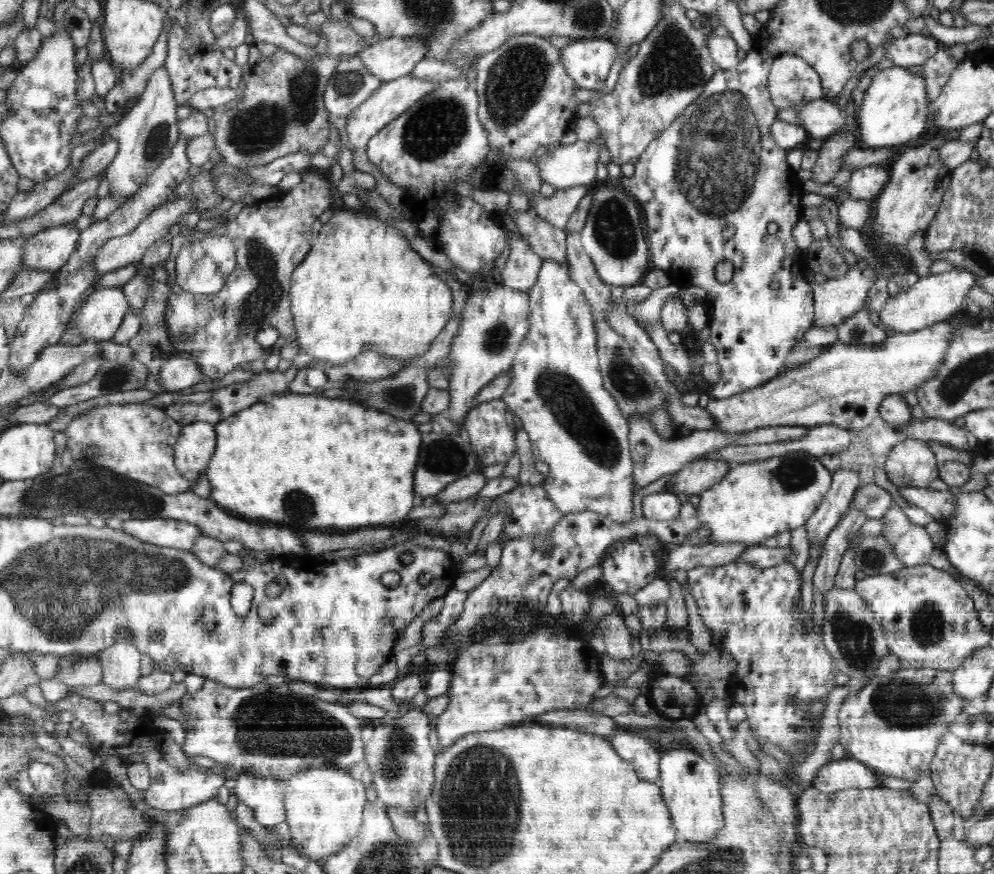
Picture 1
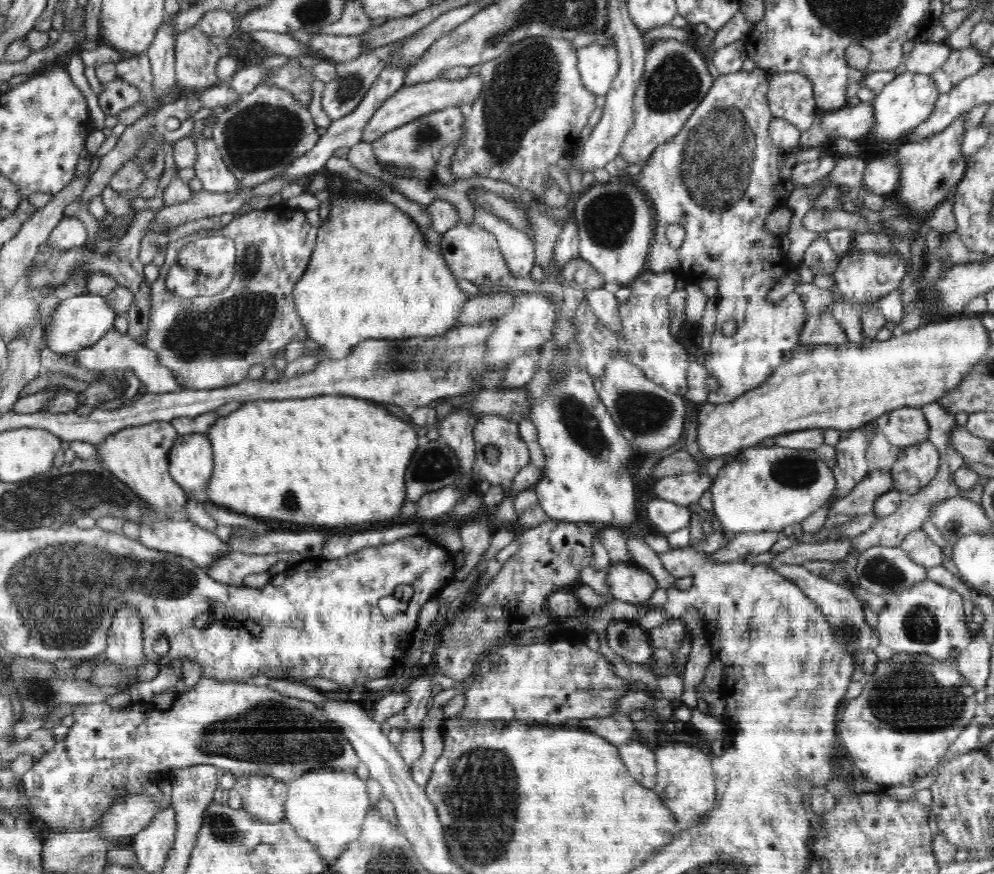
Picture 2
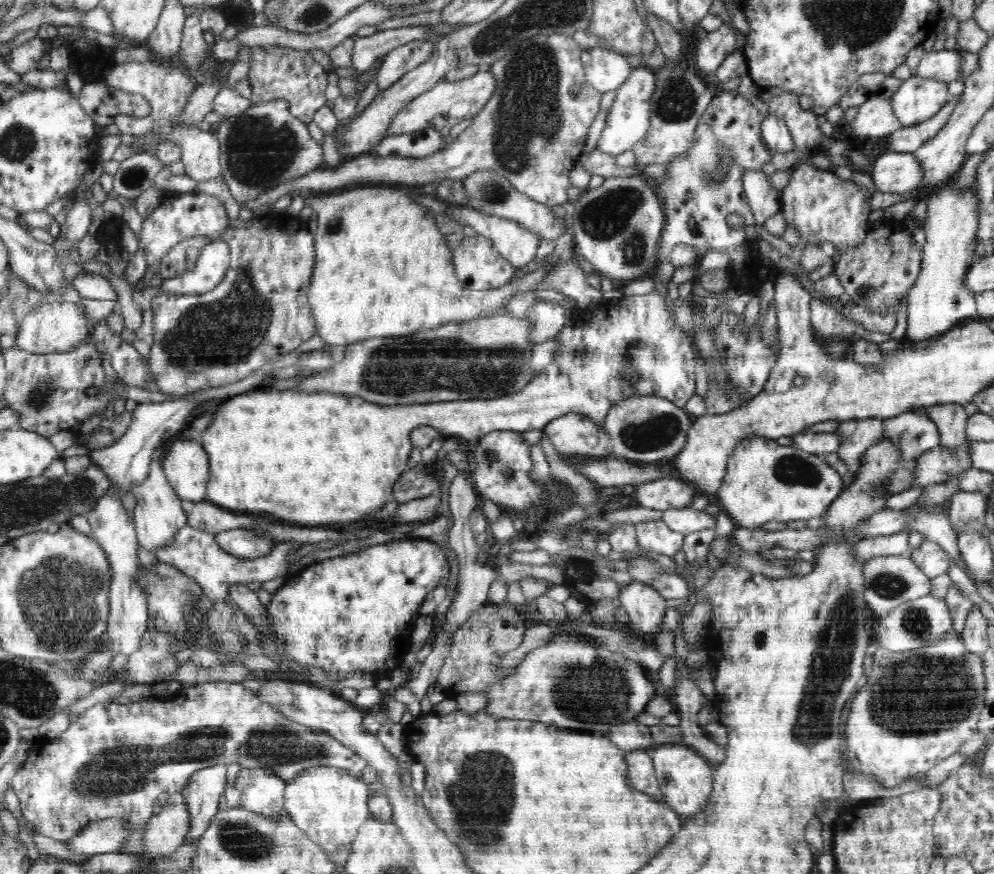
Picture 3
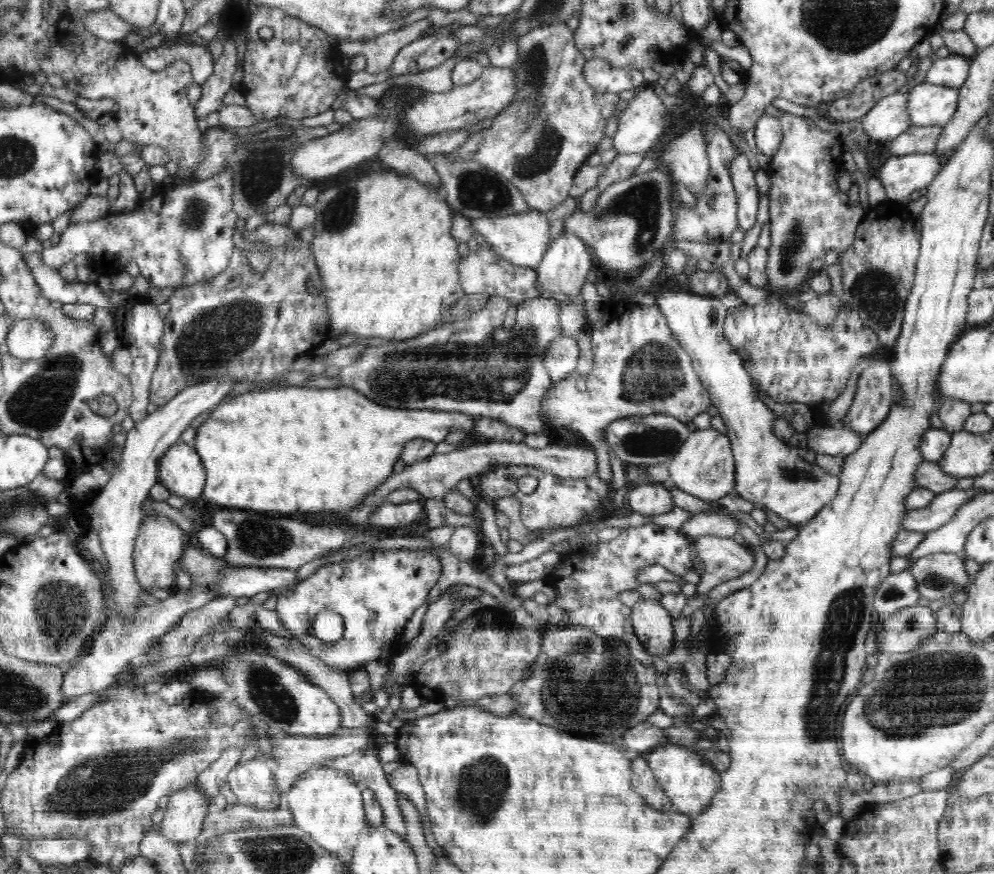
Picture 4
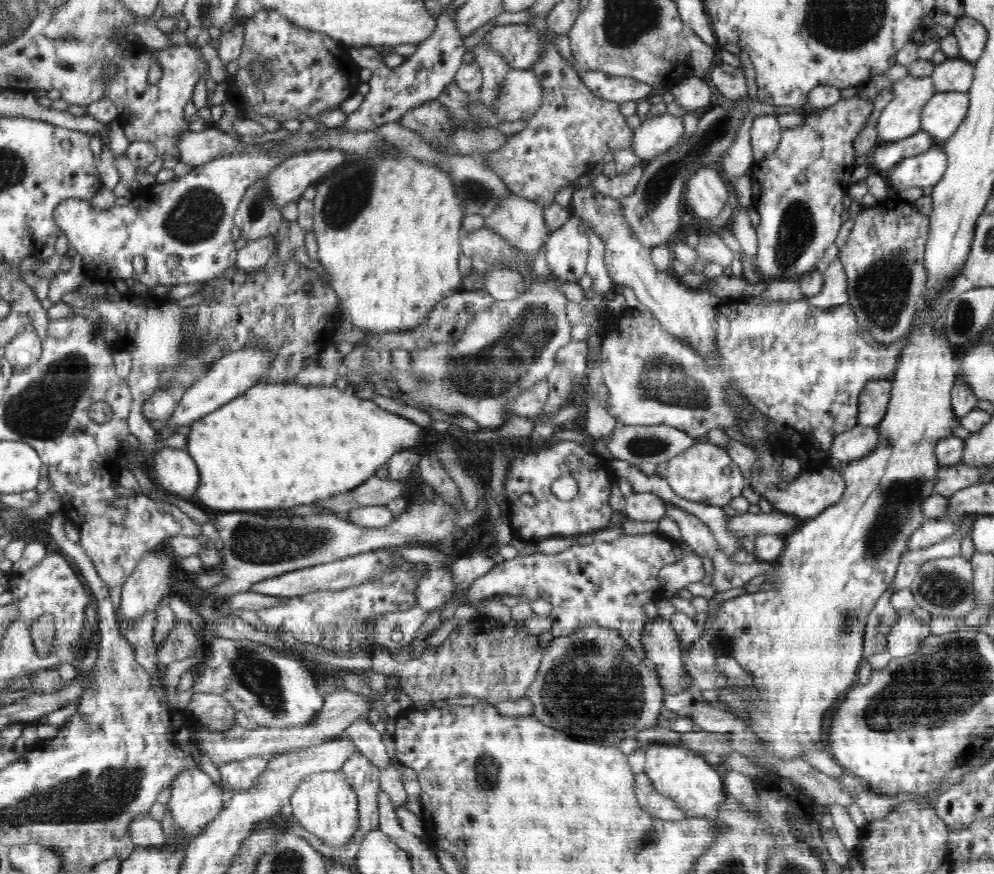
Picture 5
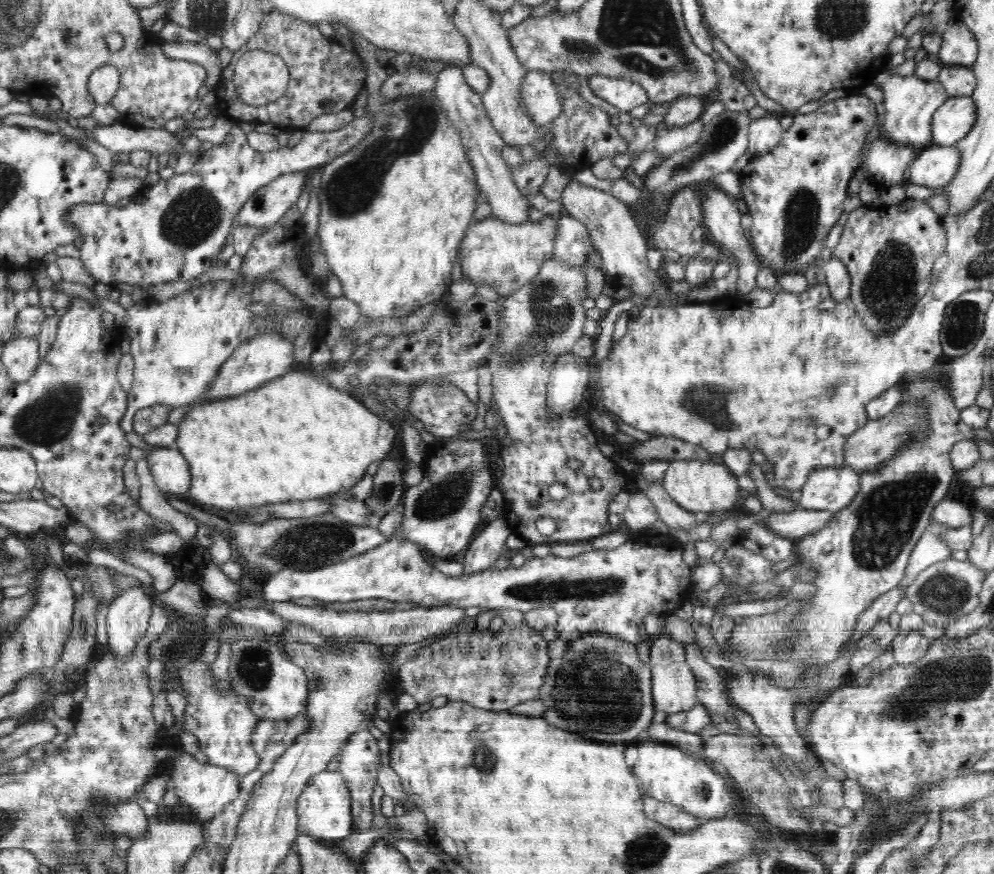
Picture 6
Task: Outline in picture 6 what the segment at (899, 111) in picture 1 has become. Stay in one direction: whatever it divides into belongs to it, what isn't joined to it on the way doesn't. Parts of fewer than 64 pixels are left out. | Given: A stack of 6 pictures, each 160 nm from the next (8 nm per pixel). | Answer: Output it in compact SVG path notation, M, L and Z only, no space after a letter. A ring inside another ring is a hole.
M950 97L938 108L932 120L934 145L952 146L968 135L977 120L971 97Z

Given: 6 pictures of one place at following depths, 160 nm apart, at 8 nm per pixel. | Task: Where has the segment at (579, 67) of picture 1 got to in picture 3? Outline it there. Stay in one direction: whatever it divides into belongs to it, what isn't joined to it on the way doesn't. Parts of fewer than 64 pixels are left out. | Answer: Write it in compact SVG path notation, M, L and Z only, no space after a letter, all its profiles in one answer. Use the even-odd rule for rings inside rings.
M594 47L582 52L587 83L600 94L616 91L632 73L632 66L620 53Z

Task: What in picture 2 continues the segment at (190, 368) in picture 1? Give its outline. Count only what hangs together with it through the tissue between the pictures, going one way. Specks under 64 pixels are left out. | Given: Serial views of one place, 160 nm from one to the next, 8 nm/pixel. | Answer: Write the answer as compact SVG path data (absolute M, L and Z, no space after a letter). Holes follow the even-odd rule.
M114 327L108 330L92 346L82 348L78 352L66 354L66 356L67 360L70 360L76 366L81 366L92 371L102 372L107 369L113 369L120 376L123 376L125 375L125 370L130 370L139 378L147 393L164 394L180 389L174 375L171 373L172 371L158 363L158 357L155 352L146 348L145 345L136 343L127 332L122 334L116 331Z

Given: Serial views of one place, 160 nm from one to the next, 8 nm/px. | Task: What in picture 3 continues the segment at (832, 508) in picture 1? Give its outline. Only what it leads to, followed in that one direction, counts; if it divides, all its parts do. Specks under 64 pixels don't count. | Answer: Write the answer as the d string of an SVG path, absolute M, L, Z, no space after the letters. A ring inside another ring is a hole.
M865 418L840 423L837 432L842 440L838 454L854 473L853 478L861 465L866 449L874 446L875 442L883 437L884 422L885 419L881 418Z

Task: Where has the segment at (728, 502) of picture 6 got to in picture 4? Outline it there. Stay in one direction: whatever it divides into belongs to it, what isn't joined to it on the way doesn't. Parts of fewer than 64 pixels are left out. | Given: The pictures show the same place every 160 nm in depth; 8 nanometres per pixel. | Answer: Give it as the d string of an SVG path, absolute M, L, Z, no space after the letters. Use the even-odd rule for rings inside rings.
M715 428L694 429L686 442L677 450L672 460L667 462L669 484L709 503L728 496L734 490L736 467L729 437L720 434Z

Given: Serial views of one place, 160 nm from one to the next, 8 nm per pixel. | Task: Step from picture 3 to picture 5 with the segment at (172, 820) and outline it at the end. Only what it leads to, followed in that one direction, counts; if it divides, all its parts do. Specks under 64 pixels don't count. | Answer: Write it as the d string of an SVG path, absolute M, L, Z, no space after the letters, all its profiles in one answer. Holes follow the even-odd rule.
M200 767L187 768L173 782L167 806L169 806L174 823L183 830L186 841L196 838L195 836L198 836L223 809L223 789Z

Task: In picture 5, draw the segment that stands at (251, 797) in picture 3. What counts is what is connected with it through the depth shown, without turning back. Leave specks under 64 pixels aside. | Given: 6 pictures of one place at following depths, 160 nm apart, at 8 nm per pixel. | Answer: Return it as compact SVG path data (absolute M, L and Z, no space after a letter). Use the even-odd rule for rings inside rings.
M246 758L242 761L223 762L217 769L221 774L223 788L240 792L247 791L266 767L266 760Z

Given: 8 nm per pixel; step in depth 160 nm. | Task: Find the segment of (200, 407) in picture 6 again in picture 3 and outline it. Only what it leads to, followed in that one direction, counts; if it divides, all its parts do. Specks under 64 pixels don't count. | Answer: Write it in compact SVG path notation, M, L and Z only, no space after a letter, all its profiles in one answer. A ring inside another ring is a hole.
M669 259L658 262L657 273L652 274L655 293L647 295L633 295L623 296L621 299L611 302L604 301L597 308L578 309L573 316L572 322L566 321L562 330L555 338L560 341L560 350L554 356L554 362L550 363L544 372L537 374L526 388L518 390L516 394L506 394L502 398L486 398L482 400L454 400L450 402L434 402L417 405L398 405L398 406L380 406L373 402L368 402L360 397L348 396L343 394L334 393L321 393L308 394L308 392L298 391L278 391L276 392L252 392L252 394L234 395L226 399L214 409L214 416L211 424L207 426L201 434L201 445L207 452L210 465L210 478L207 482L207 495L206 498L212 504L218 504L218 507L230 508L231 510L242 510L248 512L249 515L262 516L262 514L270 514L272 518L282 518L281 522L290 522L300 526L300 524L322 524L322 526L330 526L330 524L348 524L350 520L358 520L374 510L386 504L386 498L390 498L388 494L392 492L392 486L396 484L396 480L402 476L402 472L406 470L406 462L411 451L411 434L416 426L431 426L438 432L446 434L446 436L461 436L470 441L478 441L484 434L490 434L494 430L510 430L514 432L523 433L528 430L542 431L544 426L552 422L554 418L560 418L564 414L575 412L581 414L584 418L589 418L595 422L599 428L604 426L604 418L608 414L609 408L614 404L626 400L626 398L634 398L634 396L661 396L667 398L670 402L678 405L680 408L685 409L686 404L696 392L696 366L694 366L694 354L692 353L691 341L682 328L676 323L675 316L672 312L668 311L666 301L664 301L667 294L667 286L673 277L673 272L676 267L672 265Z

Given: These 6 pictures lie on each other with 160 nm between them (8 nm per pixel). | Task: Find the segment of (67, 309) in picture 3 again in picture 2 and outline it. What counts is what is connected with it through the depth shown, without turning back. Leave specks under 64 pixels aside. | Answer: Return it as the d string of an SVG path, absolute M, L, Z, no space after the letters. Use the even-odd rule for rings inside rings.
M81 294L69 299L61 300L57 309L52 313L52 318L45 326L43 338L46 347L52 352L60 354L70 354L82 350L88 346L92 346L99 338L108 332L113 326L116 312L109 307L104 296L96 296L95 294Z

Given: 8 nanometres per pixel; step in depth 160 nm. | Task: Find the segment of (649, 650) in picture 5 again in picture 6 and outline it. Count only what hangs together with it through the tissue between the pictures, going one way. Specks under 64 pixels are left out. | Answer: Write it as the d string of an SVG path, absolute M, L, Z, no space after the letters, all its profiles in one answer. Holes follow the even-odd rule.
M667 634L650 641L650 661L652 673L652 697L654 710L674 714L684 712L697 705L697 689L694 673L686 662L684 644L674 641Z

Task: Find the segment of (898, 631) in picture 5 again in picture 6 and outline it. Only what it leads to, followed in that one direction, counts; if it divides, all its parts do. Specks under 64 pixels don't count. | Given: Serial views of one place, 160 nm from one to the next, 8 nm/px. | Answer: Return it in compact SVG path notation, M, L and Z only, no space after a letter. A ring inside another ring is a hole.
M912 630L901 632L894 638L891 648L898 664L912 664L926 656L926 650L931 646L932 640Z

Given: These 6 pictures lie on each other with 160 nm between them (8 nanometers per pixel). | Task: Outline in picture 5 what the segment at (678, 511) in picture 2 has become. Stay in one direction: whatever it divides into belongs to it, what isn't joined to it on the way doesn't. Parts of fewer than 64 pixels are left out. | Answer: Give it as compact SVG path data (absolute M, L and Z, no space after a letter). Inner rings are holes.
M733 513L730 514L728 531L739 537L751 536L757 533L779 535L785 537L798 529L802 521L786 513Z

